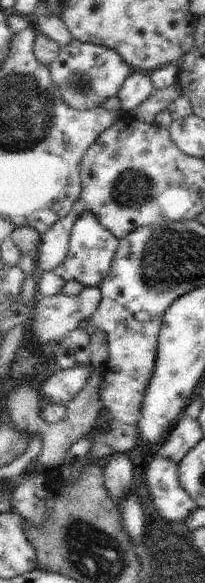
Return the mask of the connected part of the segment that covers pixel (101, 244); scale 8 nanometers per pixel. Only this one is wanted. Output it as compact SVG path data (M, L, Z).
M85 211L71 228L69 250L65 260L56 269L40 274L38 277L40 298L60 294L62 287L70 280L79 281L85 287L99 287L112 269L119 239L111 231L102 227L99 219L89 211Z

